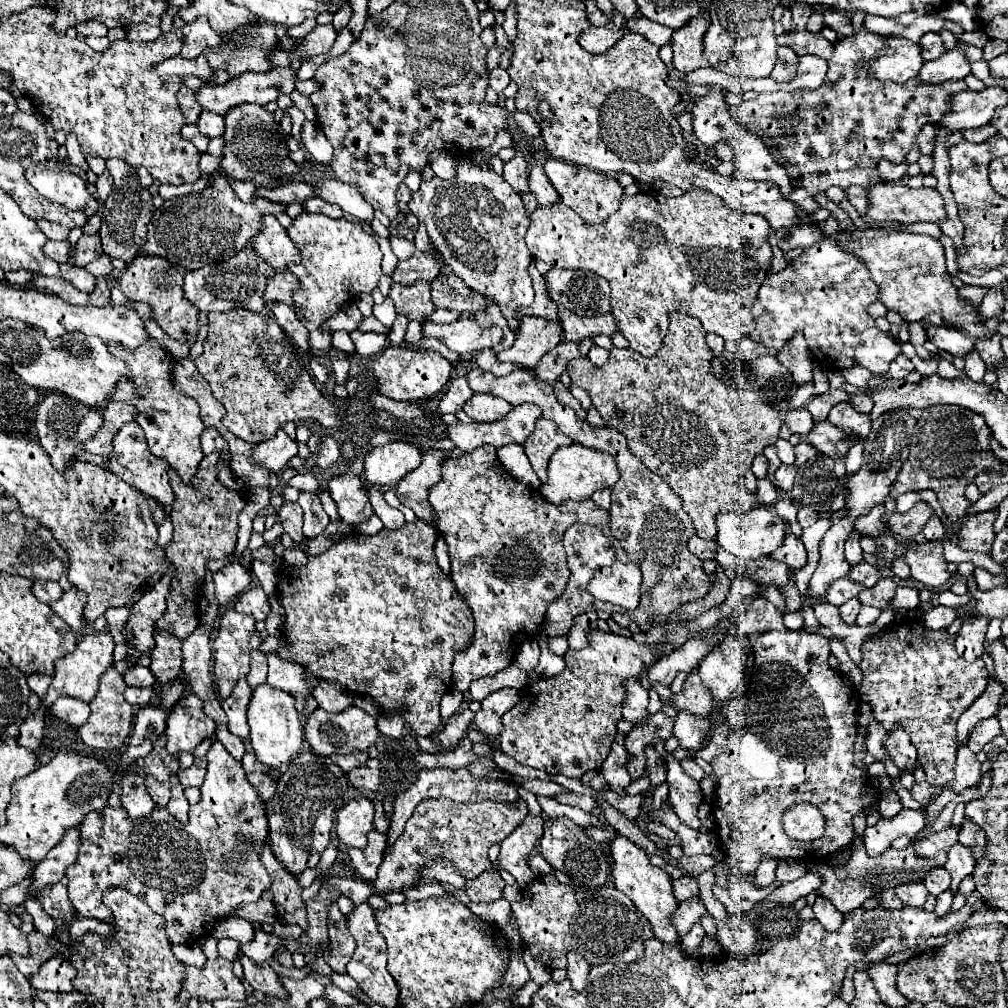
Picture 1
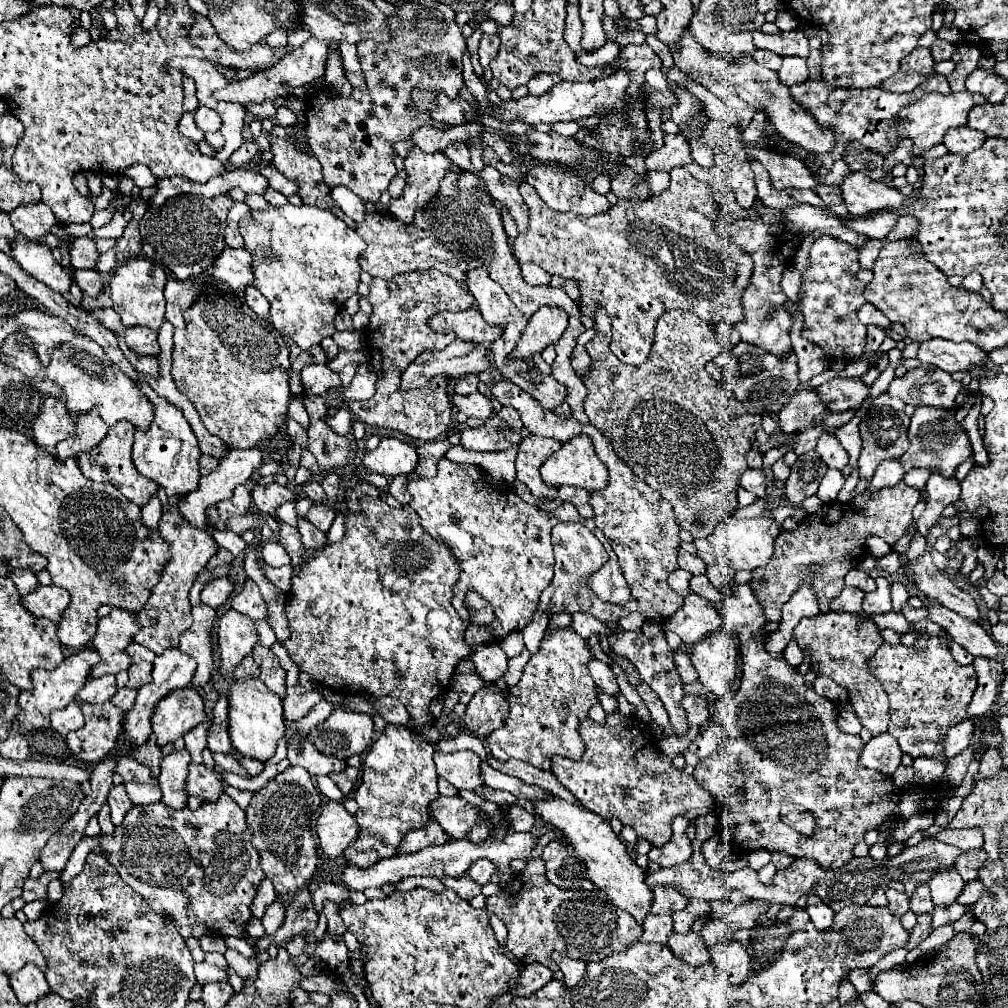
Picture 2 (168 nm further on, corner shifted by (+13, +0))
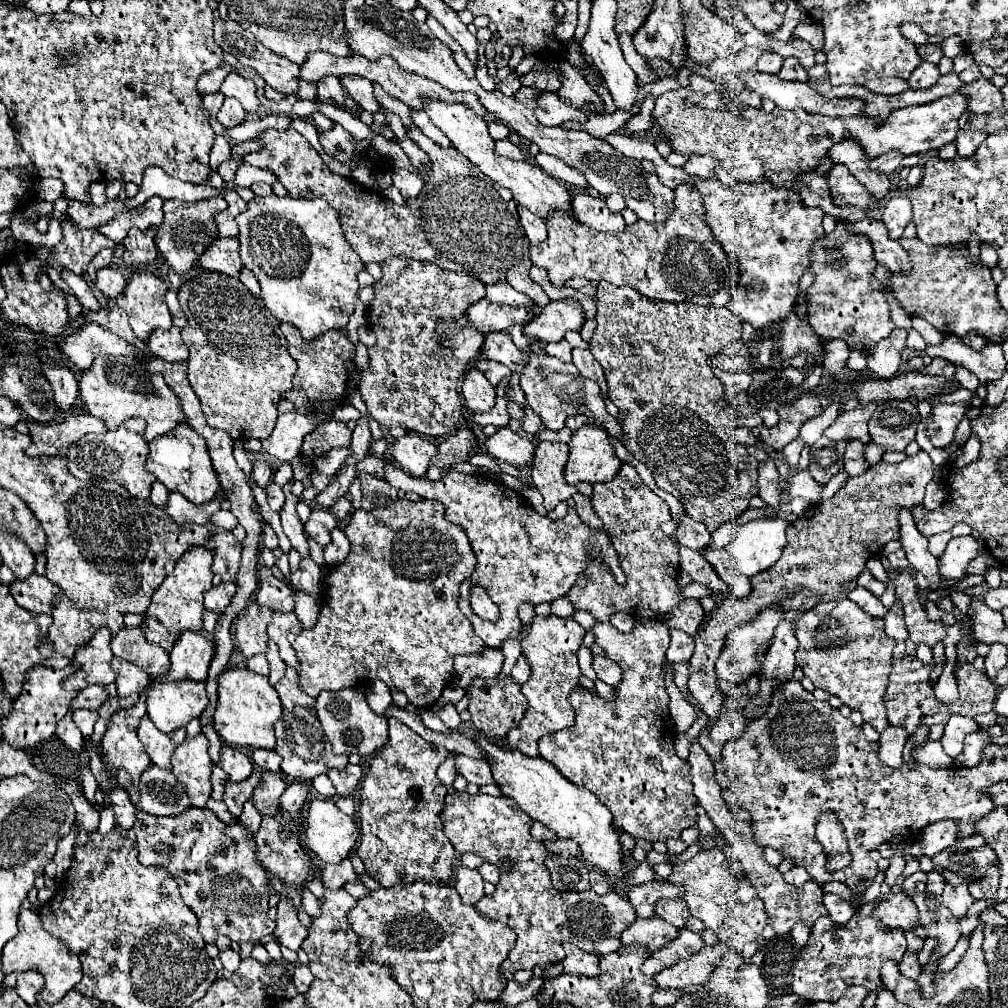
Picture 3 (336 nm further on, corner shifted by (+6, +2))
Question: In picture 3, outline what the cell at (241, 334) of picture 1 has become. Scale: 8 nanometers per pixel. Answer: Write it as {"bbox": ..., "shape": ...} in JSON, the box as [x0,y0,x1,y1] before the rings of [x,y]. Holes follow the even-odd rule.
{"bbox":[179,268,295,440],"shape":[[[197,268],[195,276],[189,278],[179,288],[179,304],[185,310],[189,324],[181,330],[183,340],[189,348],[189,382],[195,390],[205,420],[211,428],[229,432],[235,440],[265,440],[277,422],[277,402],[281,394],[287,392],[293,384],[295,360],[287,352],[287,340],[279,330],[279,320],[265,308],[263,300],[251,294],[241,280],[235,276],[225,276],[219,272],[209,272]]]}

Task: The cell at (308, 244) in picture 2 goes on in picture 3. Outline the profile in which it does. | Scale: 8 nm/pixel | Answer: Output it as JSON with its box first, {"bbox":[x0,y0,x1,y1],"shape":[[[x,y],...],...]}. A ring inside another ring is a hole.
{"bbox":[235,194,363,340],"shape":[[[275,194],[269,196],[255,196],[251,202],[247,202],[247,210],[241,212],[235,222],[239,224],[239,254],[243,266],[247,266],[261,286],[261,298],[267,306],[267,310],[279,320],[287,322],[301,330],[301,336],[305,340],[313,340],[329,330],[343,330],[353,314],[357,296],[357,274],[363,268],[363,262],[359,260],[357,252],[349,246],[345,240],[345,234],[341,232],[337,212],[321,200],[299,200],[299,198],[281,198]]]}

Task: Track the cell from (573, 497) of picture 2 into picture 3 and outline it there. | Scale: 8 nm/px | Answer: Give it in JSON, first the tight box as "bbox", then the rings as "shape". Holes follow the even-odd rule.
{"bbox":[573,496,603,530],"shape":[[[573,496],[573,500],[575,500],[575,504],[577,504],[577,514],[579,514],[579,518],[581,518],[591,530],[603,530],[599,516],[597,516],[597,514],[593,512],[593,508],[591,508],[591,500],[585,500],[585,496]]]}

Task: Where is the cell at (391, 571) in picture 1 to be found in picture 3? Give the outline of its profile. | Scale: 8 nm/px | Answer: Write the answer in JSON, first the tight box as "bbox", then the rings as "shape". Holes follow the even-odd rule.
{"bbox":[289,498,485,706],"shape":[[[381,498],[381,506],[375,510],[353,510],[345,534],[353,548],[347,562],[329,566],[331,574],[323,578],[317,624],[297,636],[289,634],[299,660],[299,688],[307,696],[317,698],[321,690],[353,688],[357,682],[381,678],[389,688],[401,690],[413,706],[433,706],[449,682],[453,682],[453,658],[485,648],[457,606],[461,584],[477,568],[465,530],[445,520],[445,508],[437,500],[411,502],[403,498],[389,504],[389,500]]]}

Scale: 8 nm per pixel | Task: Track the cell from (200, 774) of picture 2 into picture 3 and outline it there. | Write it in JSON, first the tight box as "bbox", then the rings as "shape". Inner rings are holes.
{"bbox":[225,772,261,818],"shape":[[[253,772],[247,780],[243,780],[241,784],[229,784],[225,786],[225,804],[229,808],[229,812],[239,818],[241,810],[243,810],[243,804],[253,796],[253,790],[259,786],[261,782],[261,772]]]}

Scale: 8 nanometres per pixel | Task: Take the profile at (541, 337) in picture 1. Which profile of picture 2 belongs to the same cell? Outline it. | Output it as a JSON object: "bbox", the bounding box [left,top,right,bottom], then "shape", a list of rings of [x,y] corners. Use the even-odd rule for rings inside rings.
{"bbox":[512,306,566,358],"shape":[[[542,306],[538,312],[534,312],[526,324],[526,330],[522,332],[522,338],[512,358],[530,358],[532,354],[542,352],[546,346],[556,344],[566,330],[566,312],[556,306]]]}

